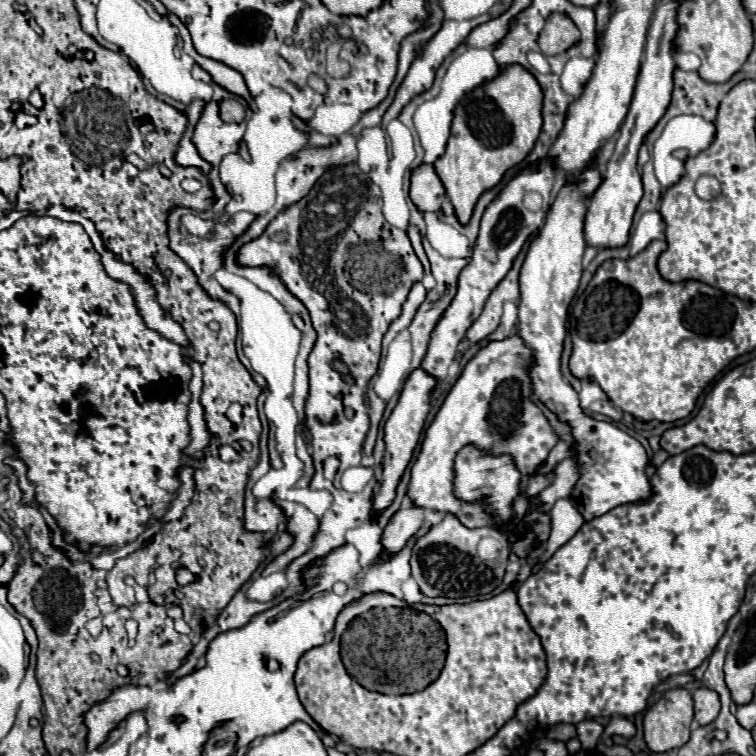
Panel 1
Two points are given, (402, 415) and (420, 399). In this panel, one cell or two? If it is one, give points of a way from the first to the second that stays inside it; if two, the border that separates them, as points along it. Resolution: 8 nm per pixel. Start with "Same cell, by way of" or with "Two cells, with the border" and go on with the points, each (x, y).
Same cell, by way of (410, 406)

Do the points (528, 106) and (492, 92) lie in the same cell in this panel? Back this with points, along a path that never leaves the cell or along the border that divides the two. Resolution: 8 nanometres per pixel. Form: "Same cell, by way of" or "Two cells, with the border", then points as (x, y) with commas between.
Same cell, by way of (510, 101)

